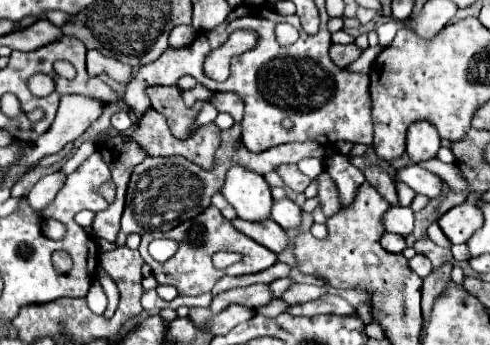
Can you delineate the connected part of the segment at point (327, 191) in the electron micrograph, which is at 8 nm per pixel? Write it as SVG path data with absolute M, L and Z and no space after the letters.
M324 171L318 175L320 181L320 189L318 189L318 197L320 197L320 205L326 217L336 215L342 209L342 201L340 201L340 193L336 183L330 179L330 175Z

